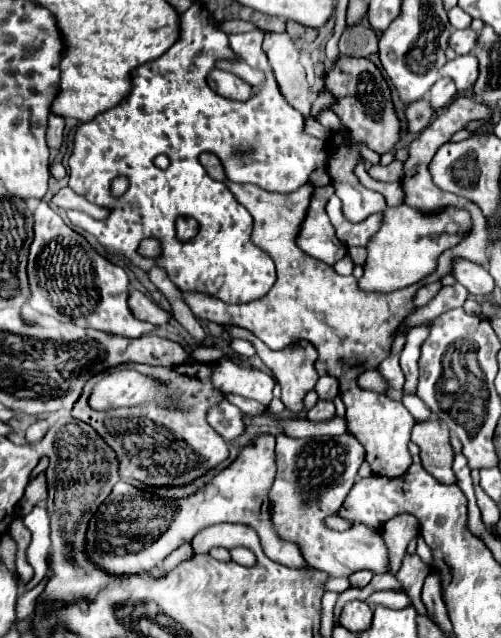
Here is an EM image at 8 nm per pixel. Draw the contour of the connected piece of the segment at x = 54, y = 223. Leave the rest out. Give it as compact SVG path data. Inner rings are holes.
M43 200L35 208L35 240L29 250L27 276L31 288L29 306L39 314L53 318L65 314L65 320L75 326L125 338L139 338L155 328L133 318L127 306L129 278L125 270L99 256L91 244L73 228L69 228Z

